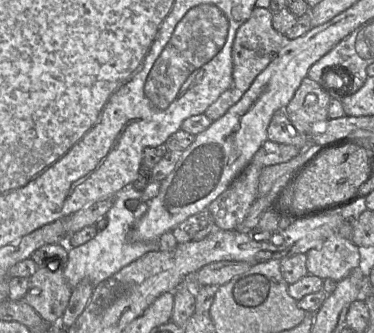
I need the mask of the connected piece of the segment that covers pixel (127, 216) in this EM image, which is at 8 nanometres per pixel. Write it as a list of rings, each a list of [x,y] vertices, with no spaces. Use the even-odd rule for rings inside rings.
[[[127,186],[114,198],[113,205],[106,214],[107,226],[85,244],[68,247],[68,261],[63,274],[72,289],[83,281],[88,281],[95,287],[149,251],[158,249],[157,242],[132,242],[129,239],[131,229],[148,210],[142,191]]]

